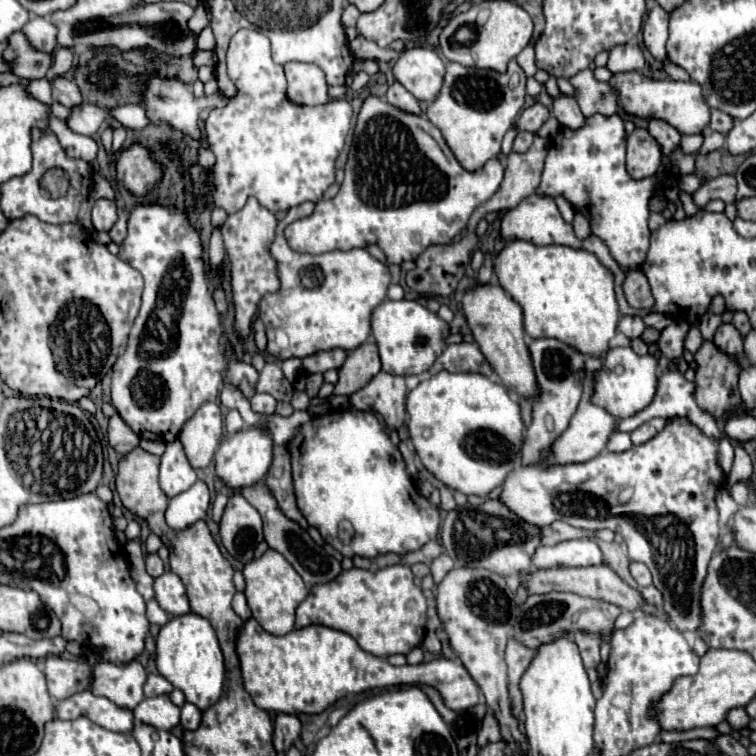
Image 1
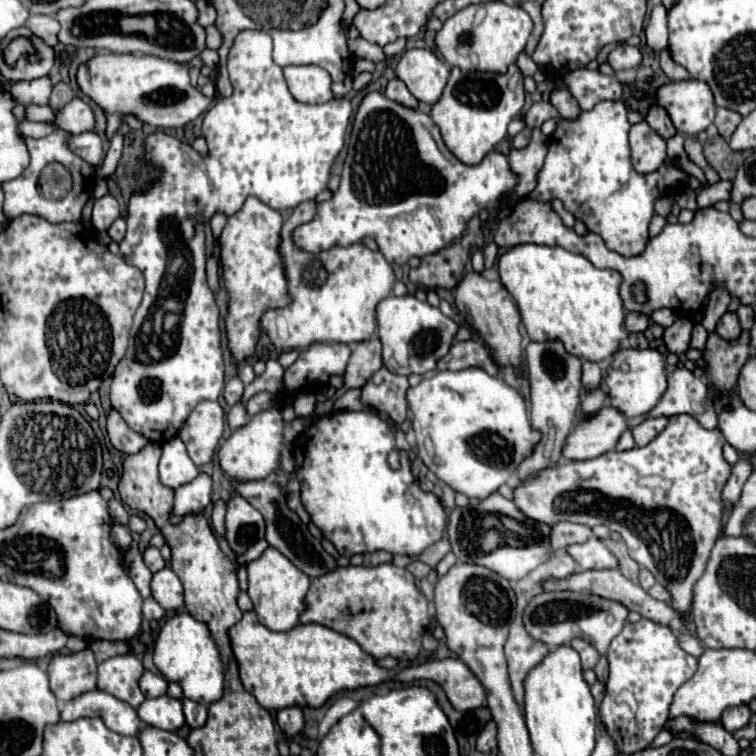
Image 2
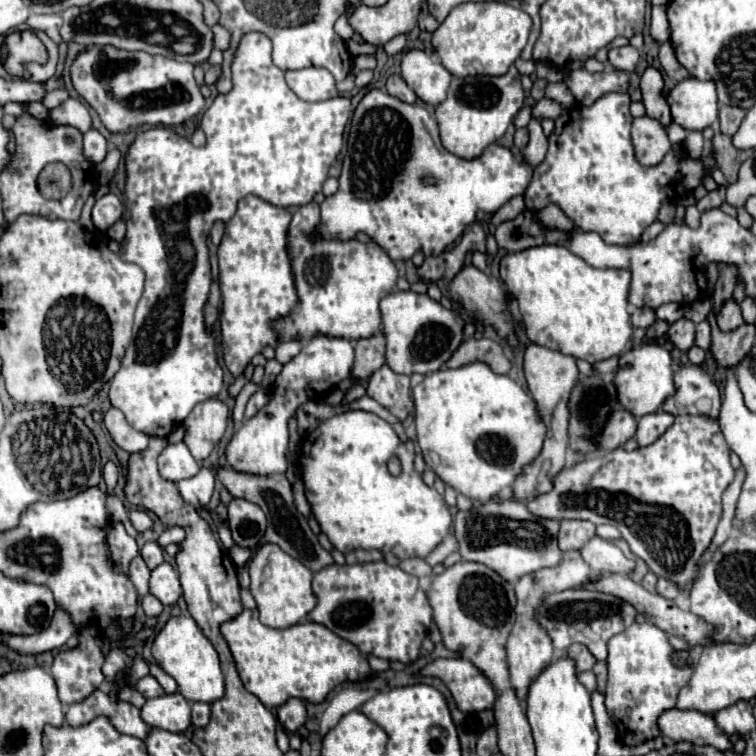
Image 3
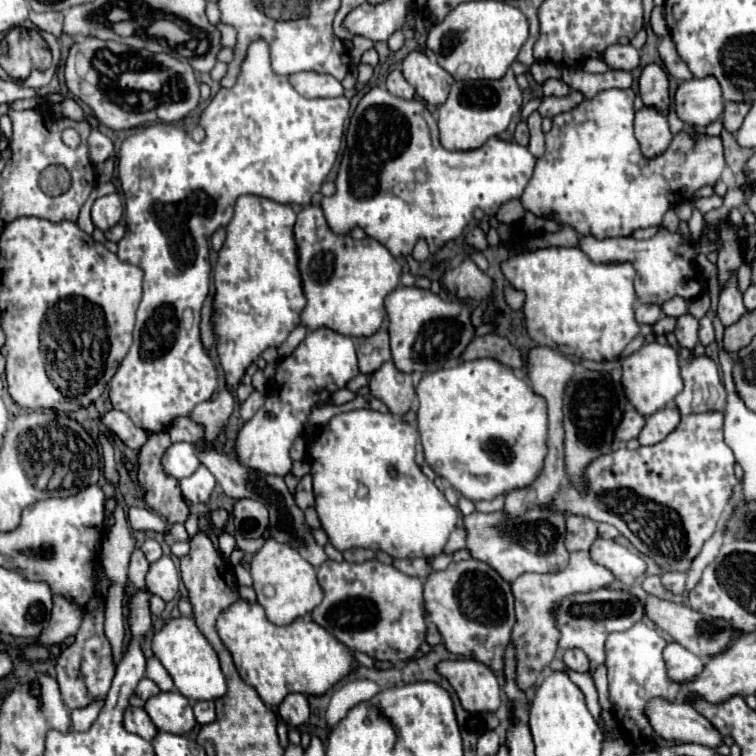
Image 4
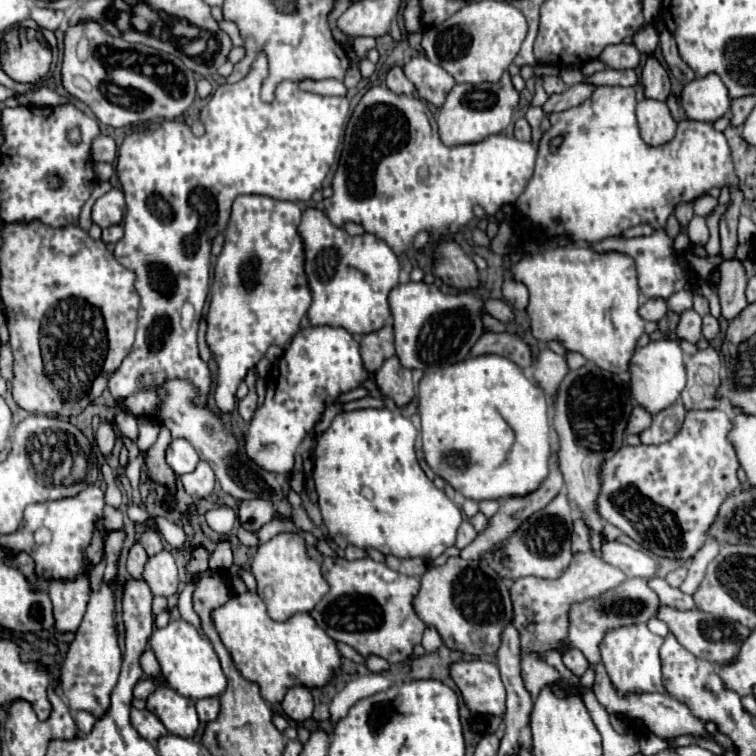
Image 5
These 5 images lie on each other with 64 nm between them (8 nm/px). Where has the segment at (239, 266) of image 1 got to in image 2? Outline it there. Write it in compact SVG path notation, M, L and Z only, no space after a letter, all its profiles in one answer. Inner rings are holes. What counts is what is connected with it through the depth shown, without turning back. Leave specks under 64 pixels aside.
M246 198L242 208L228 218L220 236L220 264L222 278L228 292L228 316L226 336L232 360L240 366L248 356L254 356L256 344L262 336L260 320L264 312L284 308L292 302L280 256L280 230L284 218L278 210L260 202L258 198Z

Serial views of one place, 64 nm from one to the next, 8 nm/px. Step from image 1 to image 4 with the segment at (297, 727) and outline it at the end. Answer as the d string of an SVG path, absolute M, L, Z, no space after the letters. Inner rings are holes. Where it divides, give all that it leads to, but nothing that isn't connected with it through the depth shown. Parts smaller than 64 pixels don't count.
M298 692L288 694L284 698L284 702L278 706L278 714L288 726L300 726L302 722L306 722L310 718L308 696L306 694L298 694Z

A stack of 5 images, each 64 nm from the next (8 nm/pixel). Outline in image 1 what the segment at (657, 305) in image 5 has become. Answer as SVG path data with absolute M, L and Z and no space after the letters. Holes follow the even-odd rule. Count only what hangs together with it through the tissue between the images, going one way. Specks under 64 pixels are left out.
M622 316L622 320L620 320L620 324L618 324L618 330L620 332L624 332L630 340L632 338L638 338L642 332L644 332L644 322L642 322L642 318L638 318L638 316Z

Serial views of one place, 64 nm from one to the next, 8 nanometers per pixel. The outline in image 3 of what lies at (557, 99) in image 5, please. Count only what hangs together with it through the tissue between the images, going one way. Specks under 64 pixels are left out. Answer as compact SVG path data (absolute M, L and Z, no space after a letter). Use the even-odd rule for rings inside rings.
M542 98L540 102L536 102L536 106L532 110L532 116L536 116L538 120L544 120L544 118L556 120L562 112L564 112L562 104L556 104L556 100L550 100L550 98Z

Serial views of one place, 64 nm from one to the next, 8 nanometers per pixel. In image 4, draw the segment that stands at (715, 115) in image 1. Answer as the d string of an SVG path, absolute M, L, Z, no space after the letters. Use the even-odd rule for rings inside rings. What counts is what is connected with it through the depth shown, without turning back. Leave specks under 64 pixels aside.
M726 102L726 110L724 110L724 118L722 118L724 120L724 128L734 134L742 126L748 110L750 110L750 104Z

